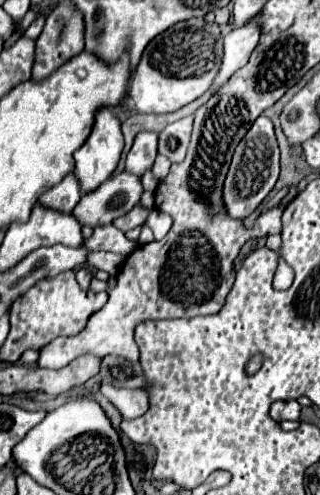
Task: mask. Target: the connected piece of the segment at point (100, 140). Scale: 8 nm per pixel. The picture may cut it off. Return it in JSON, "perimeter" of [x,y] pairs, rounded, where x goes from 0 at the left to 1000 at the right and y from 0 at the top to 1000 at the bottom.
{"perimeter":[[[316,220],[303,228],[303,236],[297,236],[297,253],[291,253],[291,265],[284,265],[278,281],[228,313],[228,321],[234,321],[228,354],[253,370],[253,386],[259,390],[297,386],[322,366],[334,366],[347,358],[347,349],[359,345],[359,337],[372,329],[378,305],[384,305],[384,273],[378,273],[372,240],[341,220]]]}

